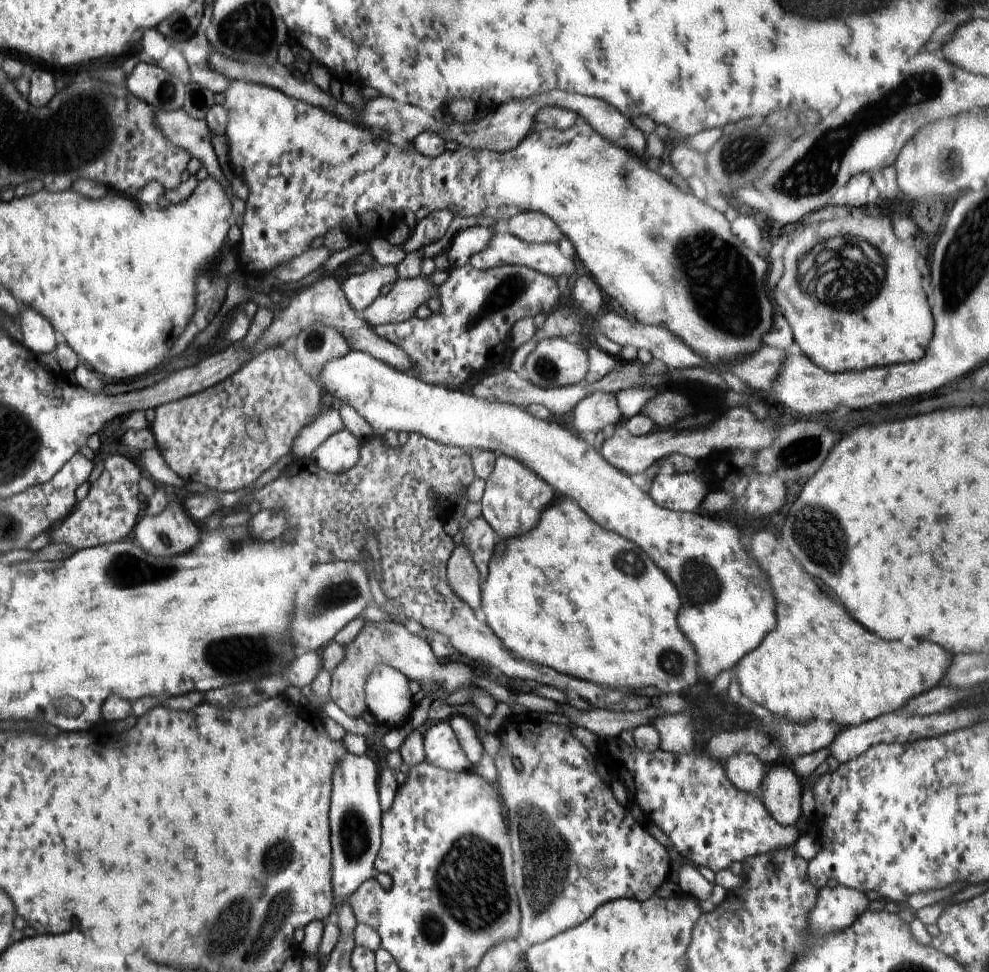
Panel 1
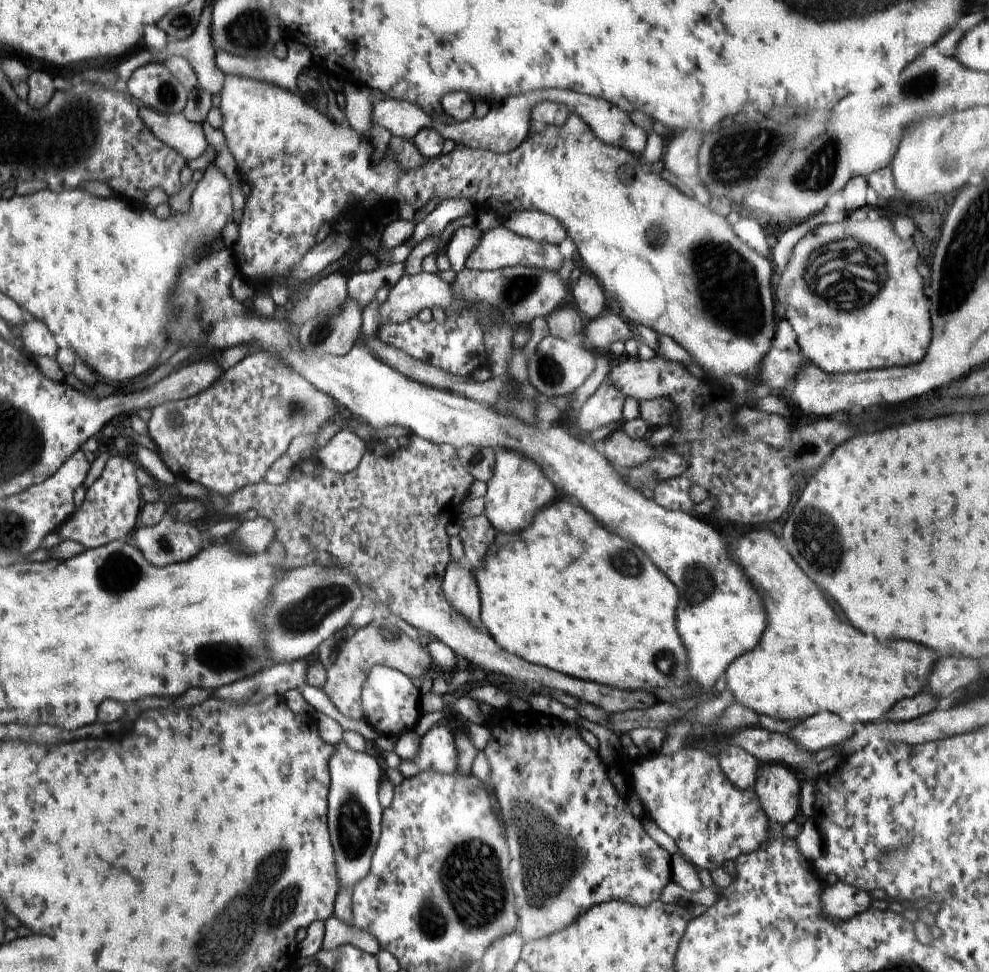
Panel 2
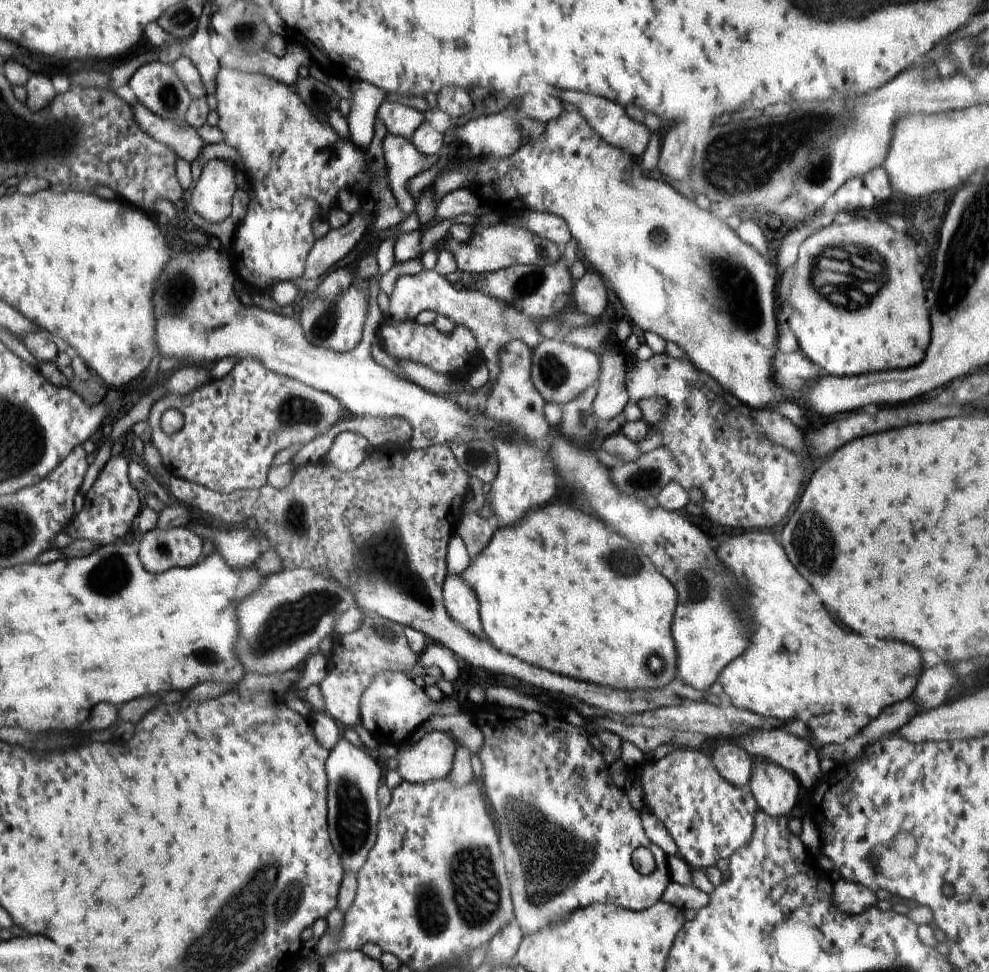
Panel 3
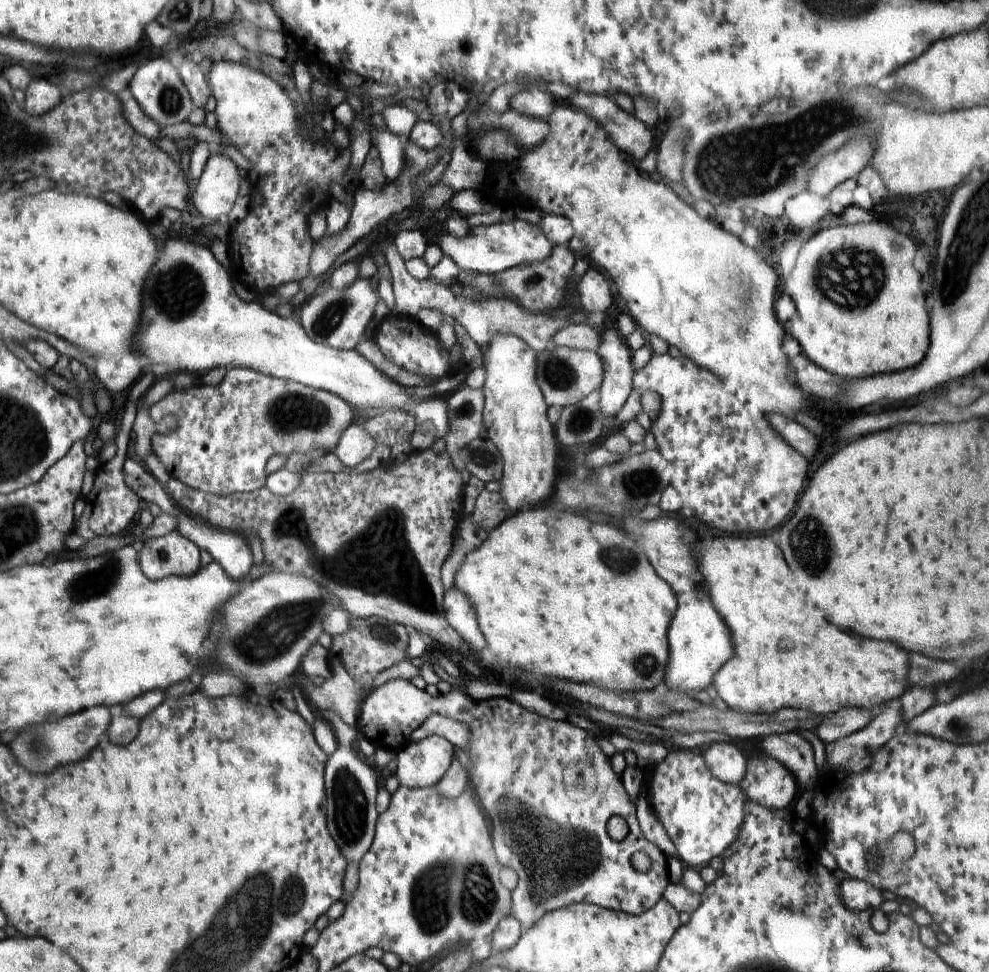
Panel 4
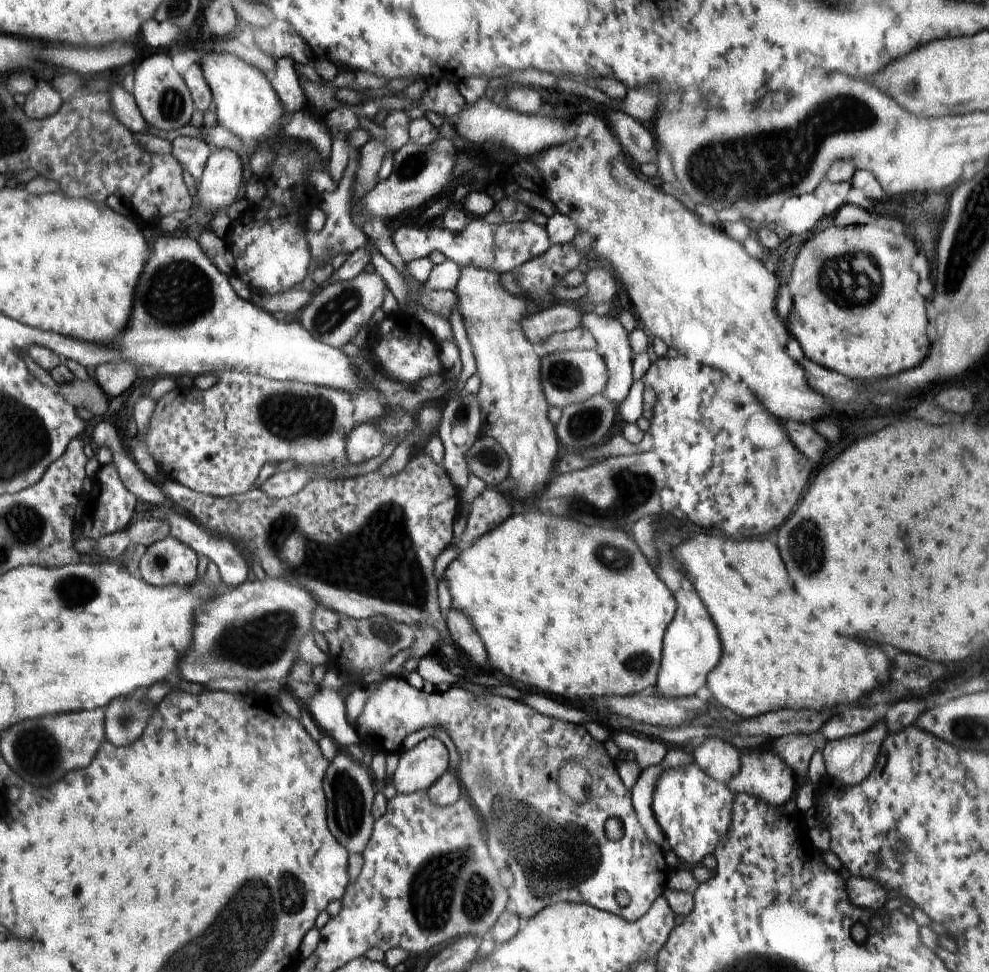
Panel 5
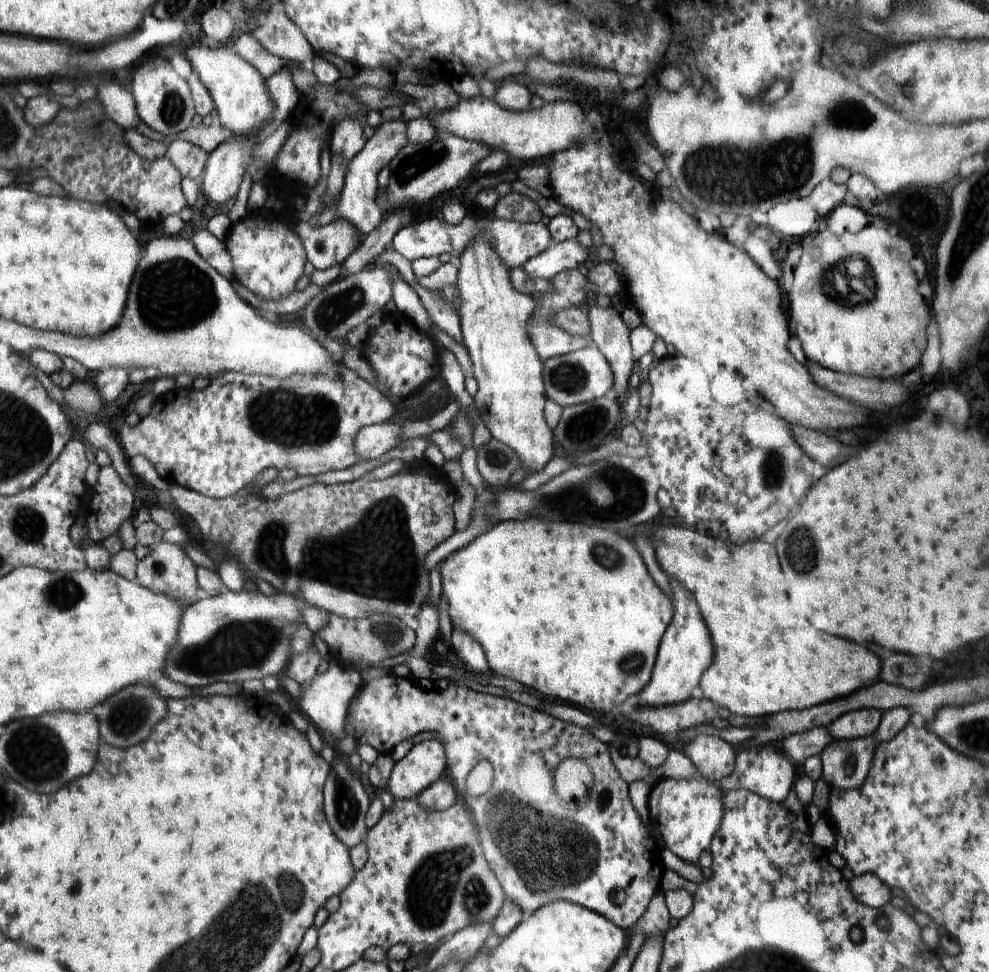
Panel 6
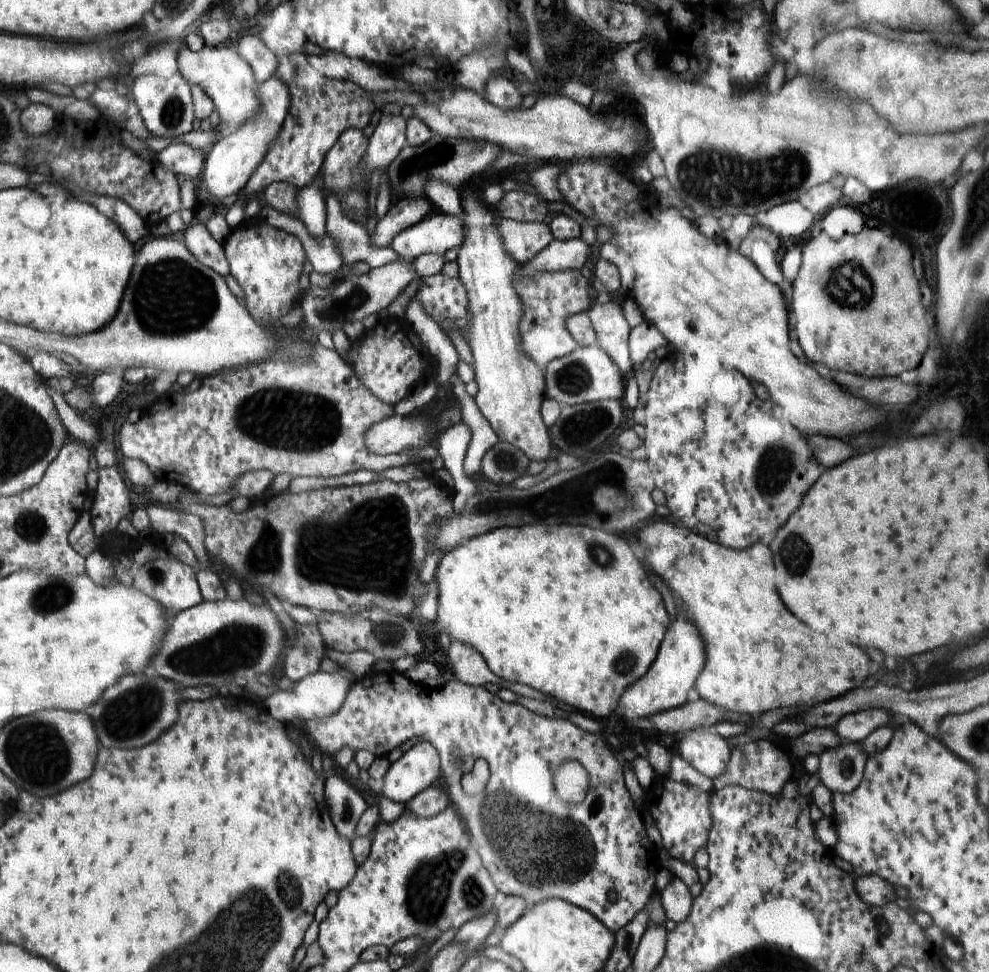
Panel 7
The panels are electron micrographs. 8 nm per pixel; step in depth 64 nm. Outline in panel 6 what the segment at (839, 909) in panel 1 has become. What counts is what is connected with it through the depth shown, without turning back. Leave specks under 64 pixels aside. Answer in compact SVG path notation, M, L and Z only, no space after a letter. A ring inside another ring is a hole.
M874 874L850 876L849 889L854 898L869 907L878 908L888 904L894 897L891 888Z

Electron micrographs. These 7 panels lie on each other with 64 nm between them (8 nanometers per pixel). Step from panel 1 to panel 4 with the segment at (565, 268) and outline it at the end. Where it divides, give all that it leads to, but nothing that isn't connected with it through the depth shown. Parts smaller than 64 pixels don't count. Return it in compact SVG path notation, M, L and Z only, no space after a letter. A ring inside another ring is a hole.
M515 219L511 222L472 226L470 234L464 238L456 238L452 234L444 234L438 238L436 244L443 254L448 257L462 271L476 272L478 274L496 275L508 268L524 264L540 264L550 258L554 245L536 225Z

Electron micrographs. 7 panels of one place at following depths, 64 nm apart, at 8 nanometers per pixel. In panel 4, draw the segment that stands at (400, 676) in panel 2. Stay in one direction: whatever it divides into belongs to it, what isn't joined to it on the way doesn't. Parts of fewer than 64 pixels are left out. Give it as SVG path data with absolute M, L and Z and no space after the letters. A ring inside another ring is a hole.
M391 679L365 697L362 708L358 710L357 728L376 749L398 751L408 743L411 732L431 714L462 722L470 730L470 742L465 749L472 762L472 767L467 770L469 785L490 816L492 842L498 862L518 874L518 886L511 892L509 914L521 922L522 928L530 928L546 912L572 903L584 901L638 916L663 898L665 888L671 883L667 856L644 837L636 819L635 802L622 786L621 779L612 769L610 758L596 744L592 733L568 720L555 721L540 716L512 699L489 697L476 700L454 689L446 694L431 696L404 679ZM579 773L585 777L582 786L575 781ZM612 816L622 816L628 826L626 837L619 842L612 840L606 829ZM634 852L644 852L650 858L650 868L646 872L639 872L632 865L630 858Z

